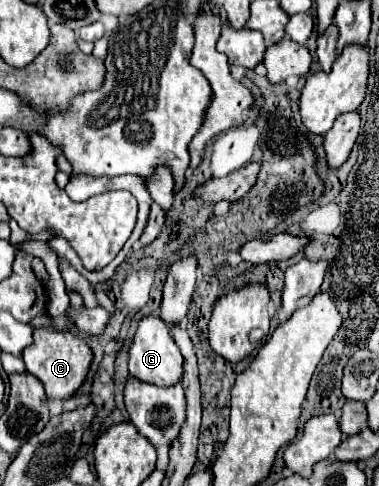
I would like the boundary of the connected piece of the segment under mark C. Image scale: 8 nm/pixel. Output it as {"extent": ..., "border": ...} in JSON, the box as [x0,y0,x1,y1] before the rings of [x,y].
{"extent":[22,328,92,400],"border":[[[36,328],[34,344],[22,352],[22,360],[26,364],[26,370],[44,384],[46,396],[50,400],[66,400],[74,396],[84,384],[92,364],[92,350],[82,338],[74,336],[74,332],[64,332],[54,328]]]}

